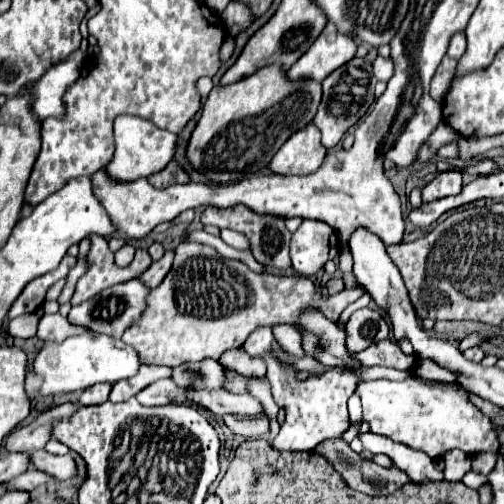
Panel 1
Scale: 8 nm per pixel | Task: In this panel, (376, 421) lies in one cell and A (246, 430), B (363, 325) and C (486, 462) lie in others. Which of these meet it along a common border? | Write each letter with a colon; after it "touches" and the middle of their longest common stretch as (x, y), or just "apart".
A: apart
B: apart
C: touches (483, 451)

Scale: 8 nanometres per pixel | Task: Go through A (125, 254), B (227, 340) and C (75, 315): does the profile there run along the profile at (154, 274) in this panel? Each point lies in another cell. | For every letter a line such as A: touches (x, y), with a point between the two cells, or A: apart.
A: apart
B: touches (167, 271)
C: touches (146, 284)

